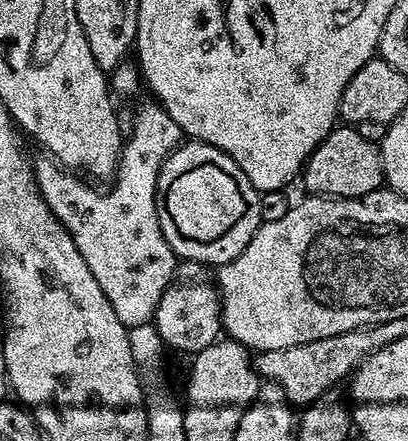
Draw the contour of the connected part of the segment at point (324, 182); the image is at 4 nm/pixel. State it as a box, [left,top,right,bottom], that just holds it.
[301,126,385,199]

